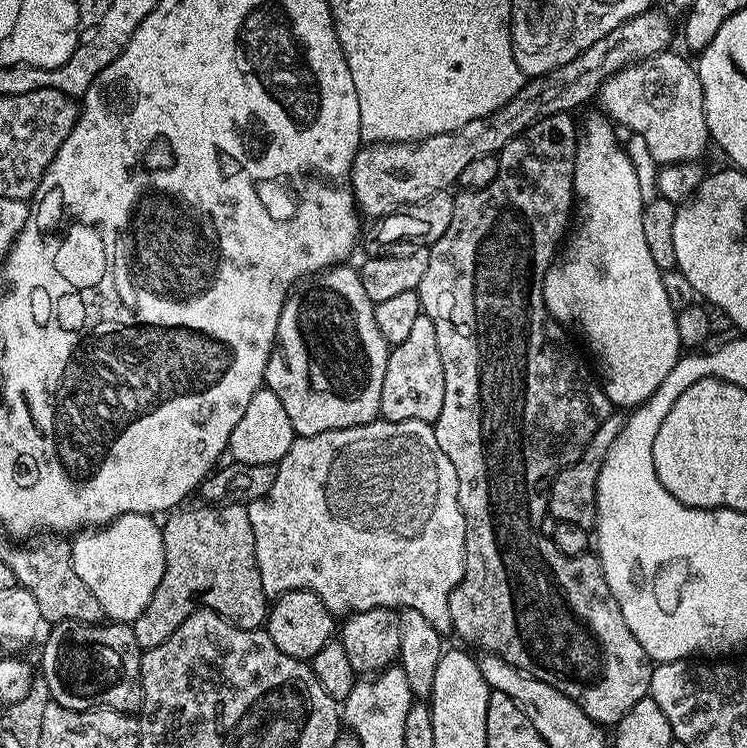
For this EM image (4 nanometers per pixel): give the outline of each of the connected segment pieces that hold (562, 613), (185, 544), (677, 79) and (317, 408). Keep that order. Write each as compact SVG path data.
M563 112L562 114L554 114L550 118L536 120L522 134L518 134L518 138L514 138L510 141L498 154L500 158L500 174L494 178L494 182L490 182L490 186L486 186L482 190L474 190L473 192L464 190L459 193L461 196L457 195L455 197L454 214L450 218L450 226L446 226L446 234L442 234L442 238L438 238L428 248L426 274L422 274L422 282L420 283L418 291L423 315L428 316L430 322L434 322L434 330L438 337L438 354L442 354L442 374L444 375L446 394L442 397L442 414L438 414L438 418L434 421L436 437L438 438L438 446L442 446L442 454L446 454L446 458L450 458L450 463L454 465L454 474L458 474L458 502L462 506L462 518L466 518L466 562L464 563L464 573L462 574L462 582L458 582L458 586L454 586L454 590L450 594L450 622L452 623L452 632L455 633L455 635L460 635L461 638L465 640L465 642L463 641L465 645L473 644L473 646L468 646L471 646L473 649L481 648L479 651L489 656L499 656L500 659L510 662L510 666L518 666L518 670L522 670L526 674L530 674L542 682L554 686L554 690L562 690L562 694L566 694L566 698L570 698L574 702L578 702L578 706L582 706L582 710L594 723L601 726L607 726L607 724L608 726L614 726L623 718L626 714L626 710L631 710L641 698L649 695L648 687L650 686L650 678L652 677L652 670L654 667L653 661L649 660L646 650L642 650L642 646L638 646L638 638L634 638L634 634L630 634L630 626L626 626L626 618L622 618L622 610L618 610L618 602L614 602L614 594L610 594L610 586L606 586L606 578L604 577L604 571L602 570L599 559L592 554L585 554L583 556L567 556L566 554L562 554L562 550L558 550L558 546L554 546L554 542L550 538L546 538L540 533L540 523L548 512L548 490L552 486L552 479L556 477L563 468L570 466L574 462L578 462L582 458L582 454L586 450L590 438L594 438L598 426L602 426L602 422L606 422L606 418L613 415L614 412L614 405L606 398L604 389L598 383L594 372L594 377L592 377L591 370L584 365L583 358L576 353L575 346L568 341L569 333L557 320L552 319L552 315L546 310L546 302L544 301L544 275L558 255L558 249L561 247L562 241L569 231L570 217L574 212L572 179L574 178L574 162L576 161L576 146L578 143L578 124L575 124L572 119L573 117L569 115L569 113Z
M207 502L197 505L197 508L181 506L165 519L168 521L163 521L166 566L162 582L158 582L158 590L154 590L146 610L131 623L141 649L166 642L198 606L217 612L240 628L260 628L268 619L270 597L262 590L247 507Z
M675 50L660 52L645 60L639 60L629 68L624 68L614 74L607 82L601 85L598 101L605 113L617 125L637 132L644 139L644 148L657 160L657 165L690 164L699 161L700 155L710 148L710 137L706 126L706 114L702 102L702 82L698 78L695 67L688 64L687 55L679 56Z
M348 267L323 268L297 283L284 299L282 314L278 318L276 343L268 359L264 384L278 394L297 436L362 426L380 416L382 382L386 378L390 346L382 338L378 322L374 322L376 305L366 298L359 271Z

